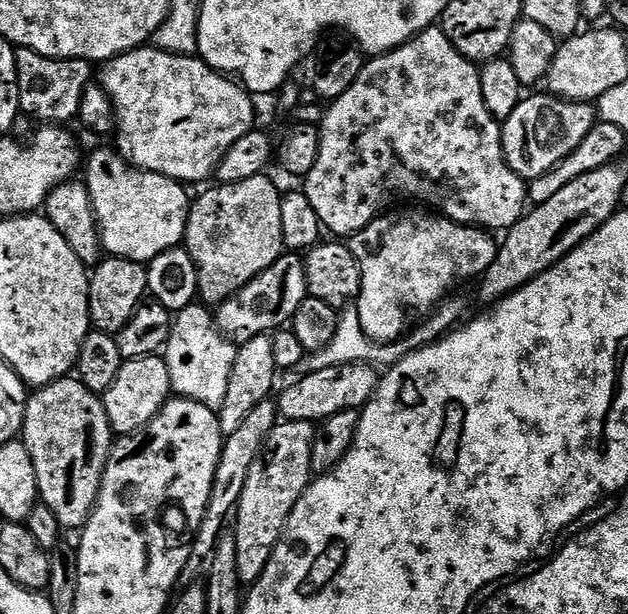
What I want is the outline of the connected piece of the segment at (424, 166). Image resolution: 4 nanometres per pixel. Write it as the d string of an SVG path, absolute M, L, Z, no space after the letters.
M440 28L423 30L422 33L411 38L403 46L397 46L389 54L379 54L371 57L366 66L356 76L356 84L344 92L344 96L333 99L329 103L328 109L322 115L320 127L320 152L316 156L316 164L312 172L304 179L304 192L316 208L316 216L331 235L353 236L366 227L369 222L374 221L387 209L389 202L394 202L397 198L415 198L418 202L427 202L427 207L441 212L445 217L453 222L463 222L465 226L476 226L487 232L505 232L521 220L524 211L528 206L528 182L521 178L517 172L506 163L506 153L502 150L502 128L499 119L493 118L484 104L484 92L480 88L482 79L479 67L465 58L456 47L452 40Z

